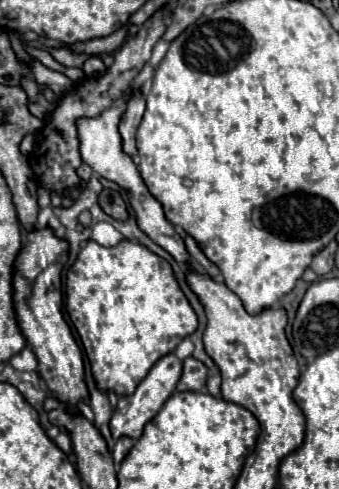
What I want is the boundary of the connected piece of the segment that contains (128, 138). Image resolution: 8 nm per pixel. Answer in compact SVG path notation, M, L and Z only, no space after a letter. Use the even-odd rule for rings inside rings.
M137 93L129 105L127 105L127 111L119 123L119 133L121 133L121 141L123 141L123 151L129 155L129 157L137 157L137 147L135 147L135 133L137 133L137 127L141 123L141 117L143 117L143 111L145 111L145 97L141 93Z

